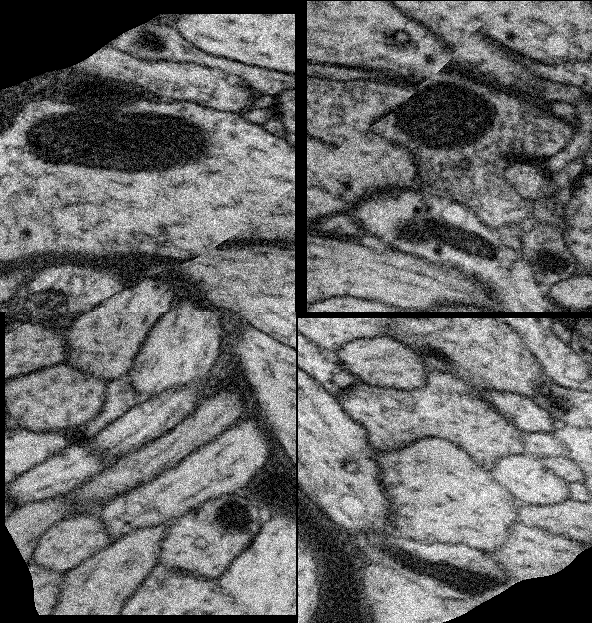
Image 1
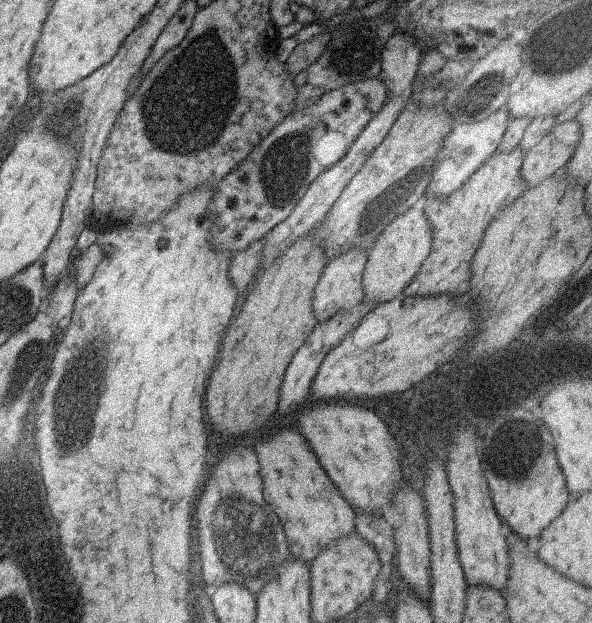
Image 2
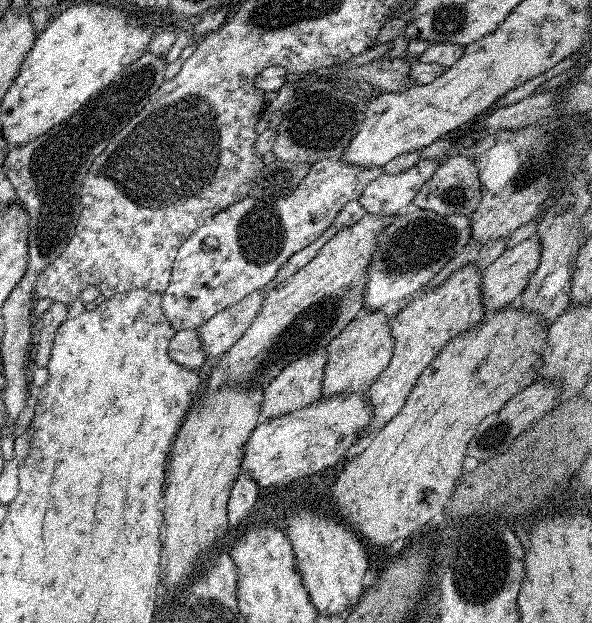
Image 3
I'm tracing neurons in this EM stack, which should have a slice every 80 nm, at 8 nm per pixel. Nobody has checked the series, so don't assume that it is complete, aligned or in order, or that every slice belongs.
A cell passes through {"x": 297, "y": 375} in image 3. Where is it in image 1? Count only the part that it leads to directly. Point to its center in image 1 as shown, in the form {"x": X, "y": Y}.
{"x": 332, "y": 326}

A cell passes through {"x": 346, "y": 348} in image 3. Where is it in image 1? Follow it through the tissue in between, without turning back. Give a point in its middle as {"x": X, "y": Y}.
{"x": 383, "y": 362}

